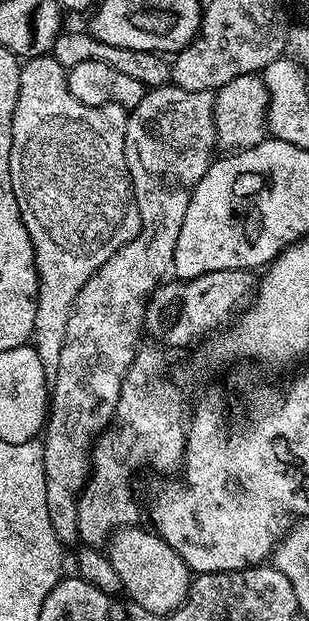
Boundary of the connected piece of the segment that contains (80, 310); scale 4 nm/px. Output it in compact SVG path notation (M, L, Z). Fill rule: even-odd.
M172 83L164 84L161 88L144 91L141 102L128 111L125 158L139 211L139 235L121 246L121 250L117 250L109 262L100 266L77 294L69 314L69 326L65 328L57 374L49 388L49 411L41 436L47 483L45 506L49 510L53 534L57 534L60 544L64 546L79 540L79 493L83 491L91 474L91 449L99 435L106 432L115 419L123 379L140 347L139 332L141 336L145 326L141 309L166 277L163 275L172 271L173 250L177 250L177 238L181 235L181 222L185 222L185 210L189 210L189 198L197 182L201 182L209 170L216 152L214 92L181 90Z

